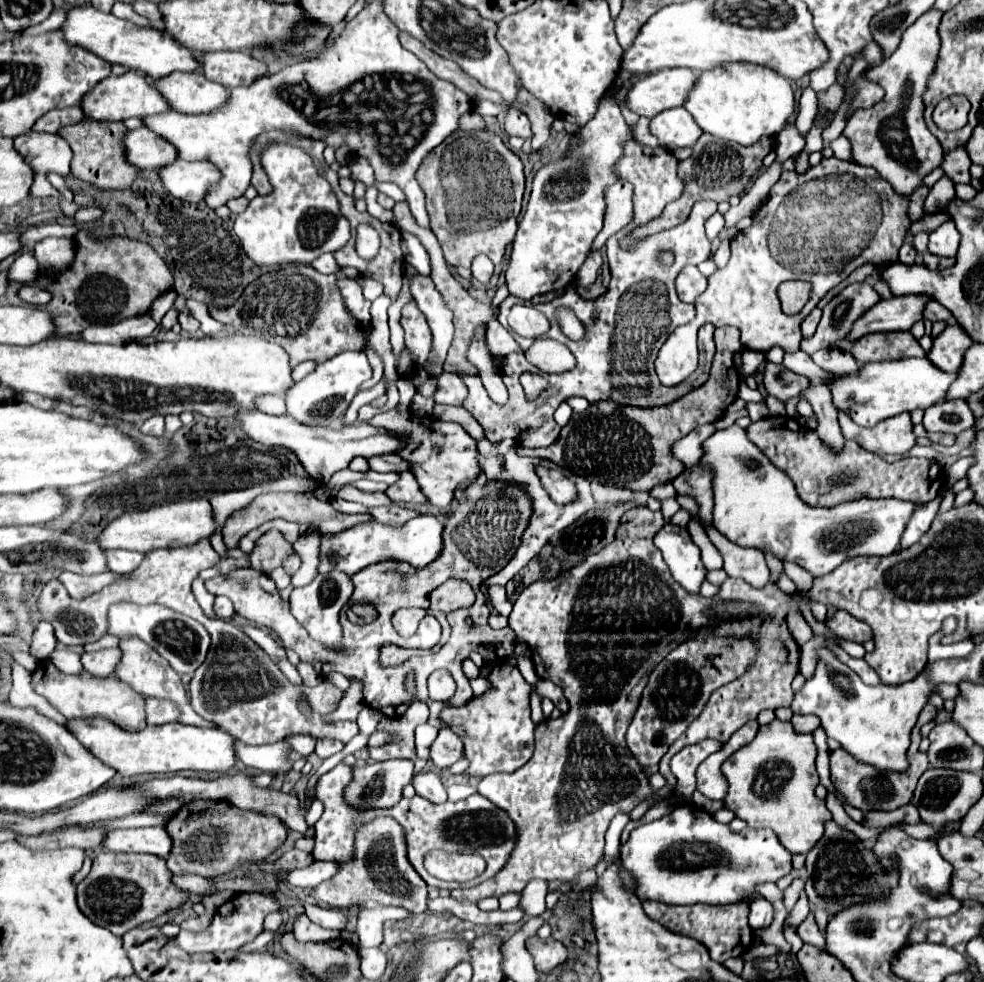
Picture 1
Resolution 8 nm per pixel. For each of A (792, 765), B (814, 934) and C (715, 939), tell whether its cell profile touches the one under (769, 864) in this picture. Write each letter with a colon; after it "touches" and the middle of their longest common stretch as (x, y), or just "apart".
A: touches (776, 836)
B: apart
C: touches (694, 903)

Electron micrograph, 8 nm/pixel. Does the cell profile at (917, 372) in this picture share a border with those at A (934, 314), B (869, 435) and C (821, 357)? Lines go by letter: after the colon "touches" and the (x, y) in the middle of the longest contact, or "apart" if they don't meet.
A: apart
B: touches (872, 425)
C: touches (851, 373)

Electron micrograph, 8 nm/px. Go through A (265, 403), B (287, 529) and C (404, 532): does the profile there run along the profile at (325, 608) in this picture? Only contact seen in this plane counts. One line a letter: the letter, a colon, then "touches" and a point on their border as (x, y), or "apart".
A: apart
B: apart
C: touches (336, 570)

